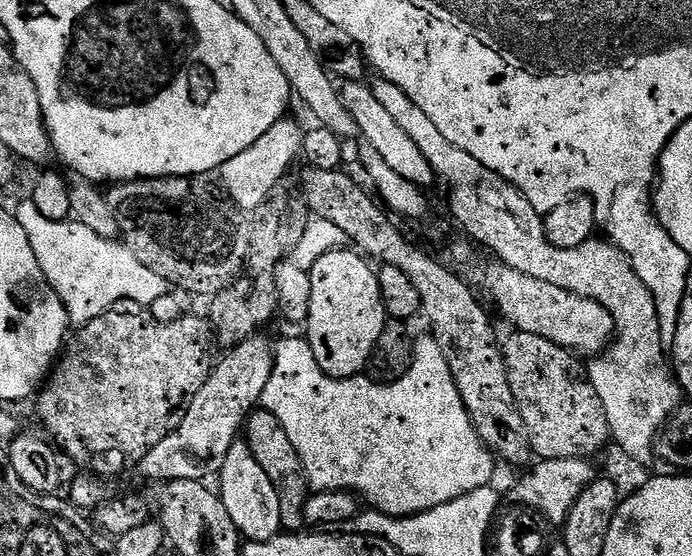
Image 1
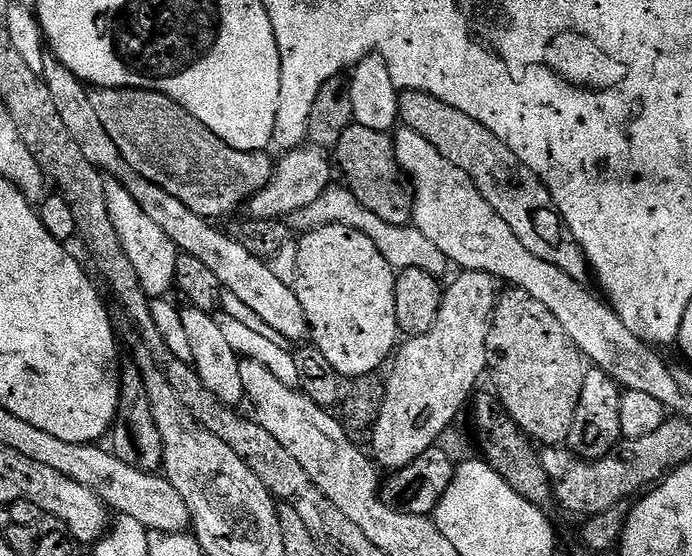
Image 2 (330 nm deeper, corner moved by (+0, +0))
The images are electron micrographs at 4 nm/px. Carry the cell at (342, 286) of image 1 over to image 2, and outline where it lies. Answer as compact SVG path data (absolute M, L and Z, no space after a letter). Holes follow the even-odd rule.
M331 224L330 226L315 228L312 232L305 232L299 237L296 249L298 250L298 274L294 287L298 302L302 302L302 310L306 310L306 318L308 319L308 327L311 339L314 341L314 347L322 350L322 354L326 354L326 362L330 362L330 366L334 366L334 370L342 378L370 376L379 373L381 371L379 368L384 363L384 367L389 363L390 357L398 348L398 339L396 340L398 329L396 327L396 315L394 314L394 286L396 285L397 269L392 268L390 262L386 262L386 258L382 258L382 254L378 254L378 246L374 246L374 242L370 242L370 238L366 238L366 234L358 234L358 230L350 230L350 226Z

